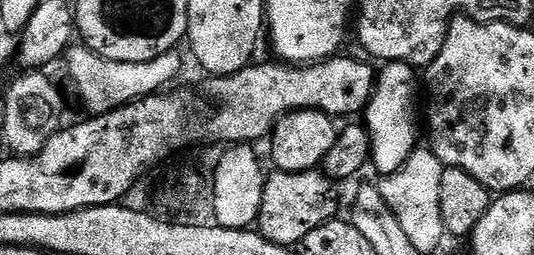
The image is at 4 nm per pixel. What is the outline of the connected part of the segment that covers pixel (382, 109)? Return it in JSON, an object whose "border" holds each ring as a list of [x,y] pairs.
{"border":[[[385,63],[377,71],[377,87],[373,90],[373,96],[369,106],[363,112],[363,126],[369,131],[369,144],[371,145],[371,163],[381,170],[382,176],[390,175],[398,171],[411,157],[411,153],[417,150],[417,123],[419,127],[419,107],[417,111],[417,87],[419,91],[418,72],[406,63]]]}

